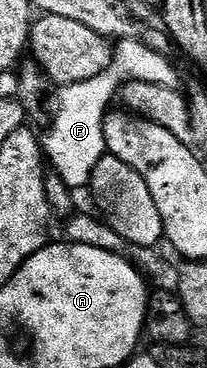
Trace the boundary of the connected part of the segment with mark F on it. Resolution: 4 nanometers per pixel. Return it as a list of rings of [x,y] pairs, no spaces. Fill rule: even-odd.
[[[121,38],[116,41],[113,61],[108,70],[90,81],[60,89],[58,110],[48,125],[49,133],[43,136],[43,152],[52,171],[72,190],[90,187],[95,166],[107,152],[103,126],[111,108],[109,103],[118,99],[122,85],[131,80],[157,83],[169,88],[178,83],[177,72],[167,57],[160,56],[153,48],[148,48],[141,38]]]

